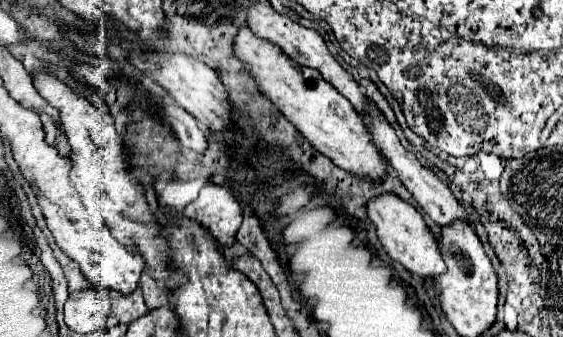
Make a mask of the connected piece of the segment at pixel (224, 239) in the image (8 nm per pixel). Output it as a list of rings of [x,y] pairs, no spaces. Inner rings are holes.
[[[205,184],[197,200],[181,210],[181,216],[199,222],[217,242],[217,248],[225,250],[235,242],[235,234],[243,220],[243,210],[229,188]]]

